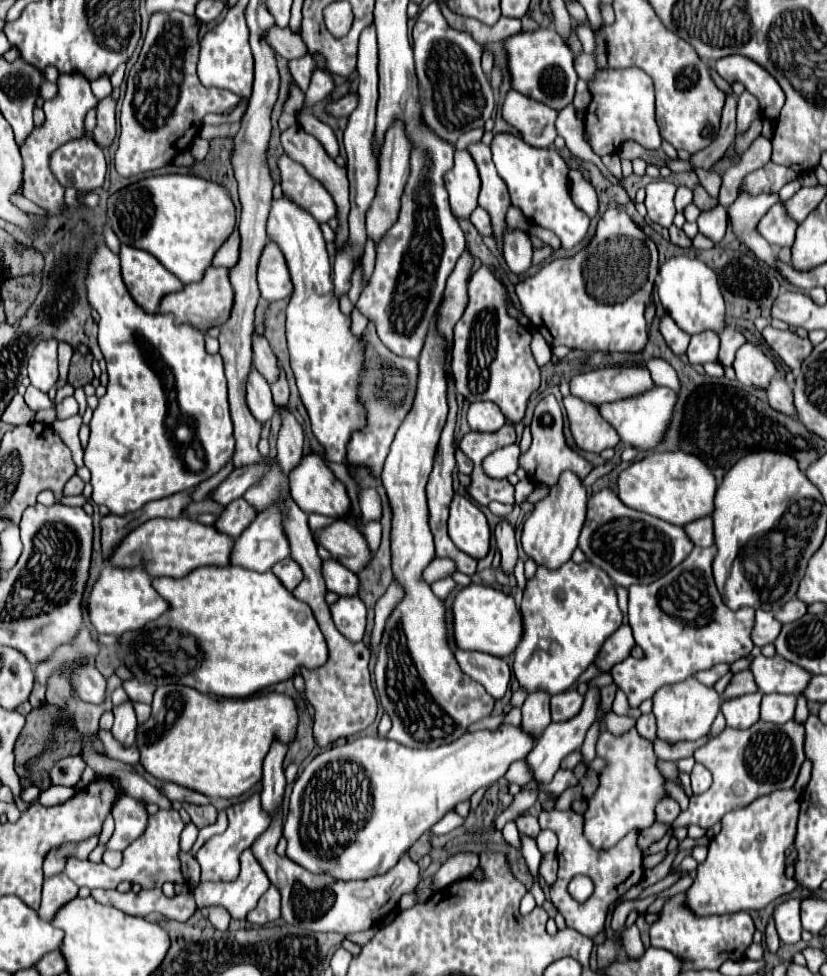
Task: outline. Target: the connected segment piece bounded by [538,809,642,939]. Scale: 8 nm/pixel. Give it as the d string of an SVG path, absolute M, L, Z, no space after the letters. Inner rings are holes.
M568 809L568 811L542 811L538 821L540 821L542 829L554 831L558 841L560 841L558 851L556 851L558 861L560 861L558 879L550 885L550 901L564 915L566 925L570 929L576 929L582 935L594 939L594 935L598 935L604 929L610 903L616 901L622 893L626 893L630 885L634 885L642 879L642 851L636 845L638 831L628 833L616 847L610 847L606 851L596 851L596 849L590 847L590 843L582 835L582 823L584 823L582 815L574 813L572 809ZM580 873L588 875L594 881L594 887L596 887L594 893L590 895L590 899L584 901L584 903L578 903L568 893L570 879L580 875ZM626 881L628 881L628 885L626 885Z

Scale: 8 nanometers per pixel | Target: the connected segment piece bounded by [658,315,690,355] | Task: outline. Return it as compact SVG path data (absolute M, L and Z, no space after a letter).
M668 315L660 317L658 329L660 329L666 345L672 349L674 355L684 355L684 353L686 353L686 347L688 347L688 343L690 343L690 335L686 335Z

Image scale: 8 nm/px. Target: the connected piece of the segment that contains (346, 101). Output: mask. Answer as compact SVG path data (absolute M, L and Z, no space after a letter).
M350 93L350 95L344 95L344 97L338 99L338 101L328 101L328 103L324 105L324 109L326 109L326 113L332 115L332 117L348 117L348 115L354 111L356 101L358 101L358 97L356 97L354 93Z

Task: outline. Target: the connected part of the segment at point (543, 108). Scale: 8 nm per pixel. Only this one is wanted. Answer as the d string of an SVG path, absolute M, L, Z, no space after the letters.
M510 91L504 99L504 107L502 107L502 117L512 125L516 127L520 133L522 133L522 139L530 145L538 148L550 147L557 137L557 131L555 128L556 117L558 112L544 103L538 103L536 99L530 99L528 95L522 95L518 91Z

